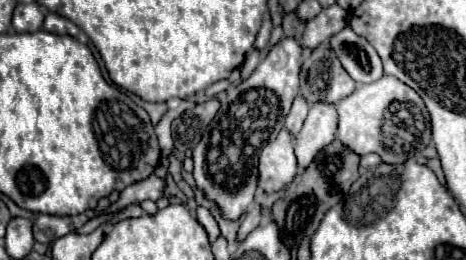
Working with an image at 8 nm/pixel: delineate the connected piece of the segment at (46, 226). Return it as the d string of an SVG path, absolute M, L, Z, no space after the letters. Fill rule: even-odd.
M89 210L87 214L81 216L49 216L49 214L37 214L33 218L33 238L37 242L45 242L51 244L57 238L75 232L77 228L81 228L87 220L91 220L95 216L93 210Z

